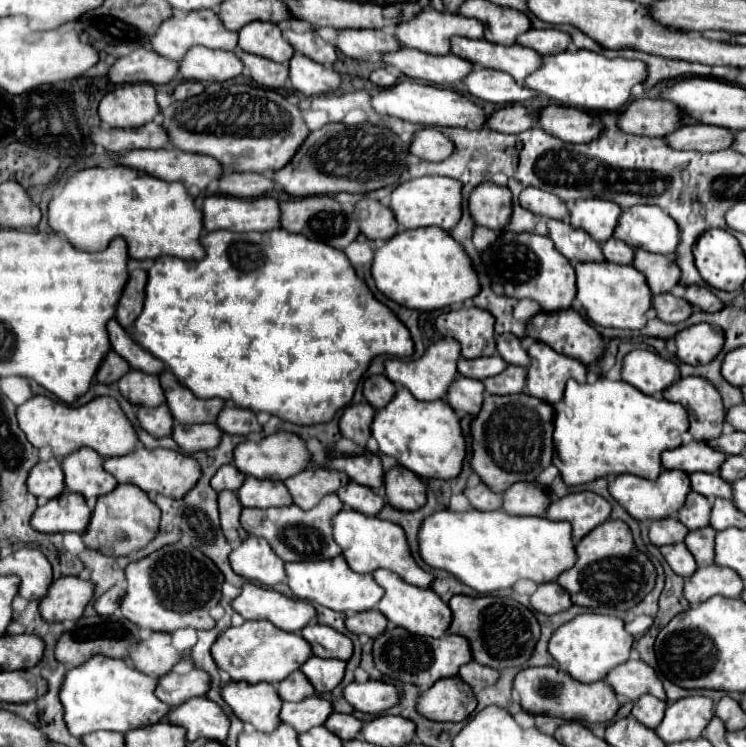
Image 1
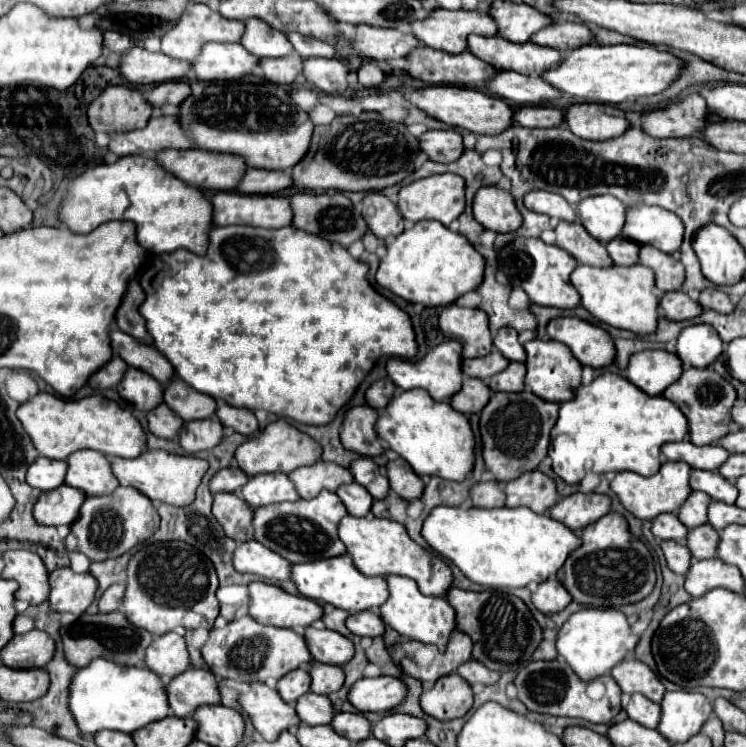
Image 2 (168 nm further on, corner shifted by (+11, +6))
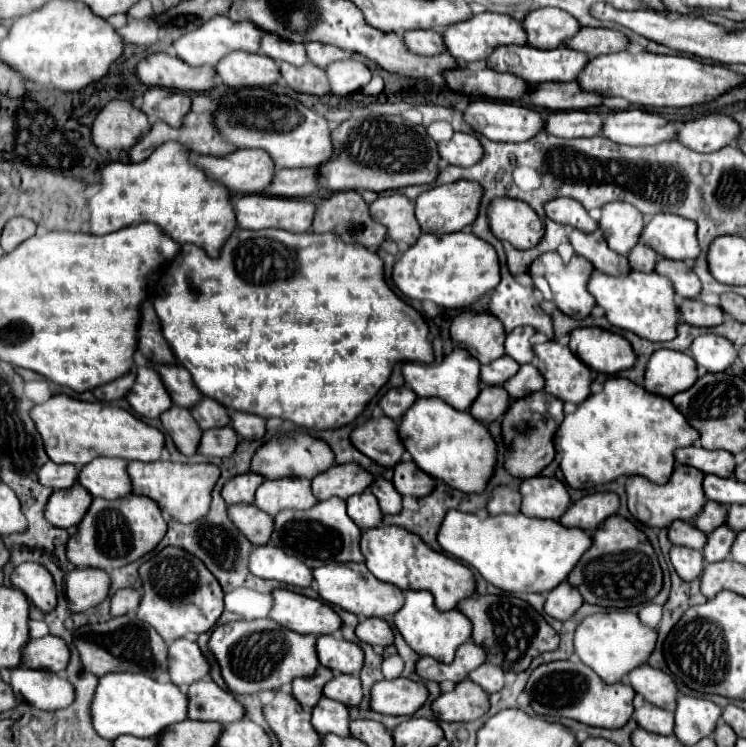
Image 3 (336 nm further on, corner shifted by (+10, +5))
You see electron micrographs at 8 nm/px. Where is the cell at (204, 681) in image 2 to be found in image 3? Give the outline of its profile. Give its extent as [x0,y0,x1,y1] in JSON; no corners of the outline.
[187,679,245,725]

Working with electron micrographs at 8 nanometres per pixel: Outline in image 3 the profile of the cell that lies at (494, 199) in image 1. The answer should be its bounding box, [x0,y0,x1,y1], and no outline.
[487,197,545,249]

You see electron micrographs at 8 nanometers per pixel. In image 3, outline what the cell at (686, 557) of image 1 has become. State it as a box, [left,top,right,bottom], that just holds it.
[671,547,703,581]

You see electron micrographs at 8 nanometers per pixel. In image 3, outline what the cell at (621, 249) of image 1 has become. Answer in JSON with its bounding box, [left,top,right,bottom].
[627,243,659,271]

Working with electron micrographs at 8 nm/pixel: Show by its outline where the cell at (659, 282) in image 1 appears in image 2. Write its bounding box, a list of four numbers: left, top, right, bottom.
[640,246,684,292]

